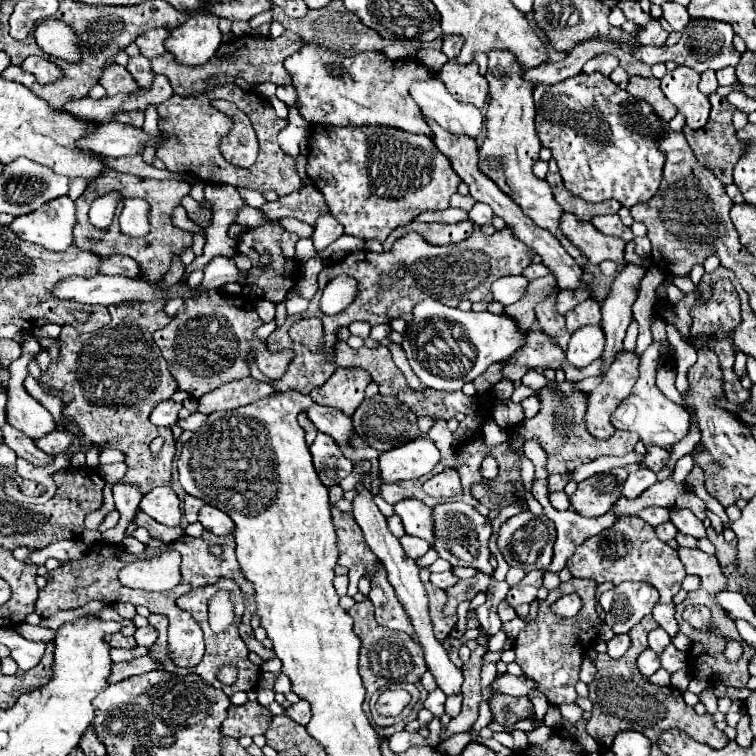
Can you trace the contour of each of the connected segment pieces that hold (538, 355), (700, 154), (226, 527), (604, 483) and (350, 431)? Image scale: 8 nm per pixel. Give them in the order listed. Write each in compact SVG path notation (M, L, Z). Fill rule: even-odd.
M532 326L524 350L520 350L510 358L510 362L504 364L502 376L518 382L526 372L536 368L566 368L566 356L560 346L550 340L550 336L546 336L538 326Z
M710 94L710 104L712 104L712 112L710 112L710 120L704 128L700 130L690 130L685 125L684 136L690 144L690 148L694 150L696 158L706 166L710 168L716 178L722 182L722 184L732 184L732 168L736 164L736 160L742 156L742 144L738 144L738 138L736 138L736 130L732 126L732 116L736 112L736 106L732 106L728 100L724 100L720 94Z
M202 506L198 514L198 522L204 526L204 530L216 534L216 536L226 536L234 532L234 522L218 508L214 506Z
M612 468L602 474L594 474L592 478L578 484L574 496L570 496L570 504L582 516L602 516L622 494L622 484L626 482L626 468Z
M314 404L308 408L308 418L320 432L330 434L338 444L348 444L356 436L352 418L338 412L338 408L322 408L320 404Z

